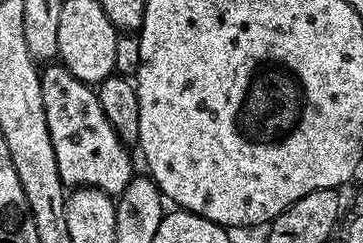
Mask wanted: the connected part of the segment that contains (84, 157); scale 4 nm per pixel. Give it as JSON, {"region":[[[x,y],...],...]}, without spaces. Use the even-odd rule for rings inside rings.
{"region":[[[61,63],[47,64],[40,76],[48,135],[52,135],[52,151],[56,151],[56,167],[62,184],[99,189],[111,195],[122,193],[136,175],[136,169],[130,162],[131,150],[118,138],[112,123],[108,123],[108,115],[100,108],[97,92],[76,79]]]}

